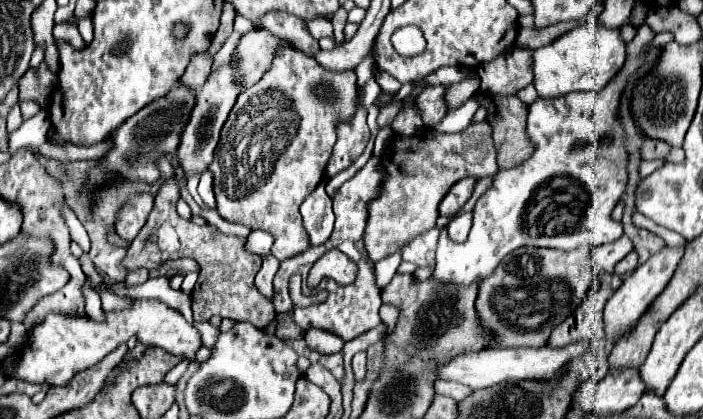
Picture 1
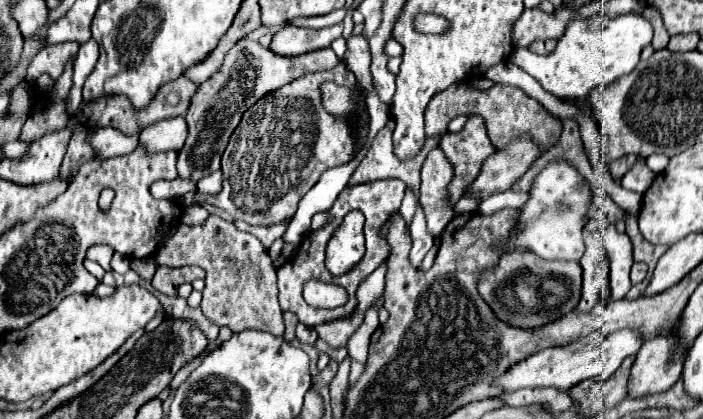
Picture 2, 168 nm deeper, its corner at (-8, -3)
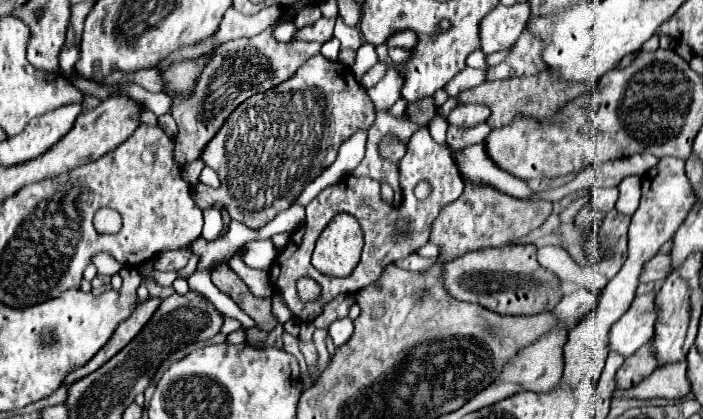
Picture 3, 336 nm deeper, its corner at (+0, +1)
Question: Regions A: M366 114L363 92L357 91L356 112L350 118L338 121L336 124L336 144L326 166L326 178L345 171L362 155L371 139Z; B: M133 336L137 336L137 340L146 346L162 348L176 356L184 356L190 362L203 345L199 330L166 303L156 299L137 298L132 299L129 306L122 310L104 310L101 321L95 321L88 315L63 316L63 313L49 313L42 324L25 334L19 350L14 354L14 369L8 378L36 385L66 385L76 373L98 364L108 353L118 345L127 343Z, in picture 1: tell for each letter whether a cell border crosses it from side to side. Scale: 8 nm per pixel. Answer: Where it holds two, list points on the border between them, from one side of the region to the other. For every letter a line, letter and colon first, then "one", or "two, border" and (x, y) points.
A: one
B: one

